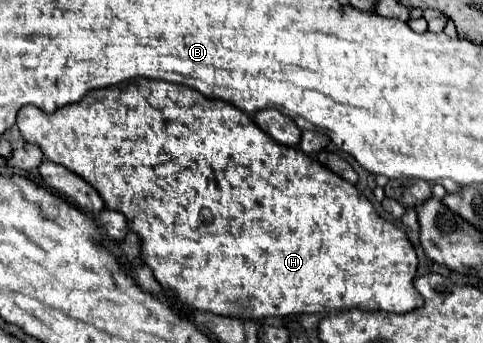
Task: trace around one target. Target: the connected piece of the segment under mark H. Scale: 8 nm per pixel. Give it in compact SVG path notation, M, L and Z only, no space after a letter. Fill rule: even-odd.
M139 78L131 83L117 83L115 87L107 87L103 91L91 91L79 101L67 107L59 107L55 113L45 113L35 105L27 105L17 113L17 127L21 137L27 143L39 145L43 155L67 167L69 171L83 177L91 183L105 205L109 209L121 211L127 217L129 229L139 235L141 239L141 259L147 267L151 267L155 279L163 287L165 293L173 293L175 301L183 303L193 311L205 311L221 317L237 317L237 319L265 319L265 317L285 317L295 313L323 313L323 311L347 311L347 309L361 309L361 311L393 311L393 313L409 313L415 307L423 305L423 297L413 287L413 277L417 271L417 255L413 245L407 241L405 233L397 229L393 223L381 219L373 205L359 195L359 191L347 183L345 179L337 177L333 171L327 171L309 155L303 155L299 149L293 147L279 147L267 133L255 127L253 117L243 115L243 111L231 107L229 103L211 101L199 91L184 85L168 83L159 80ZM209 209L211 219L203 221L201 213Z

